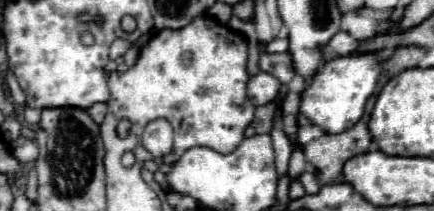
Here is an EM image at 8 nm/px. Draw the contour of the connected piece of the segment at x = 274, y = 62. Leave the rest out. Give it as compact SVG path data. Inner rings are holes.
M261 52L259 68L263 72L273 74L281 84L287 84L295 76L289 52L285 52L285 54L267 54L267 52Z

